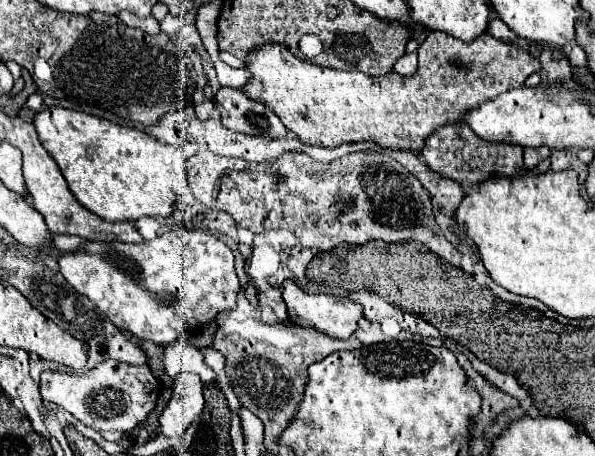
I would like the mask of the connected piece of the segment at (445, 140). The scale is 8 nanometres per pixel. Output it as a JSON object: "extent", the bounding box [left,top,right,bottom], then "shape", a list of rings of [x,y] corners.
{"extent":[422,123,524,185],"shape":[[[464,123],[446,125],[446,127],[440,127],[438,131],[434,131],[426,139],[422,157],[432,171],[436,171],[448,179],[454,179],[458,183],[470,183],[470,185],[478,185],[478,181],[484,181],[486,177],[490,177],[494,173],[514,177],[524,167],[520,145],[488,143],[482,137],[476,137],[476,133],[472,133],[472,129],[468,129],[468,125],[464,125]]]}

